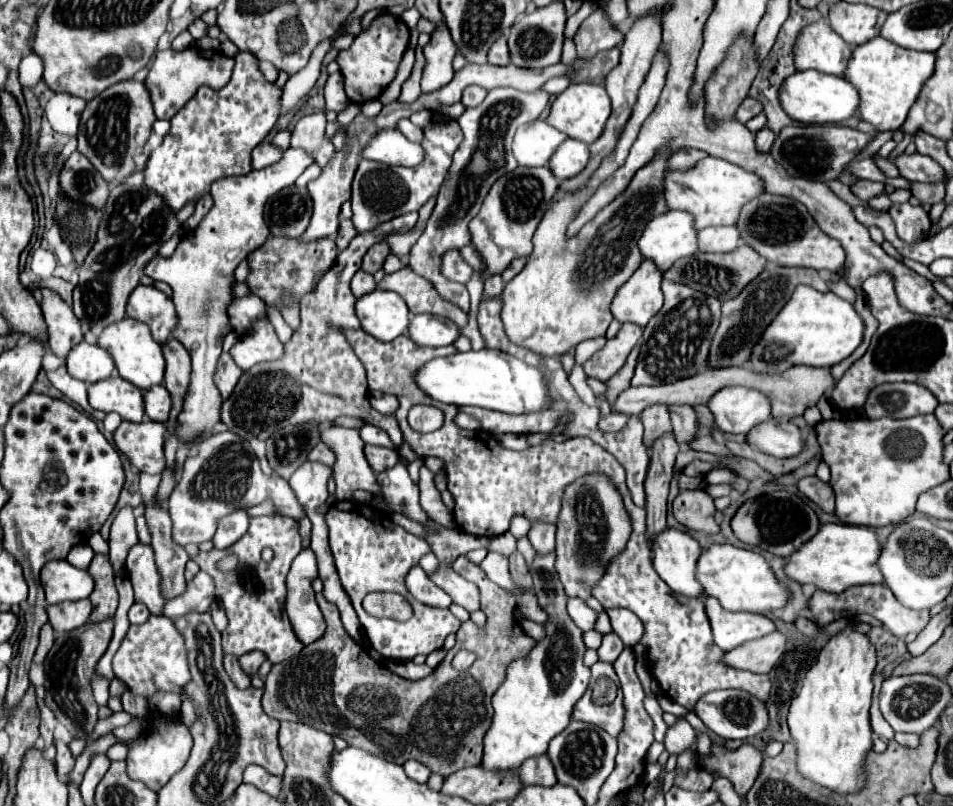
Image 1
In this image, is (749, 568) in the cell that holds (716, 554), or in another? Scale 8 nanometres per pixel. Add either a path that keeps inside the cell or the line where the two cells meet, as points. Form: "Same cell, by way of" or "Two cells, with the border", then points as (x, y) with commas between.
Same cell, by way of (742, 557)

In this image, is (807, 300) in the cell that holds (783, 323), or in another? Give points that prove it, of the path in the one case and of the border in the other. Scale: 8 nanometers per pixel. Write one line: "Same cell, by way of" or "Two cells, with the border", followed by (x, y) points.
Same cell, by way of (797, 319)

